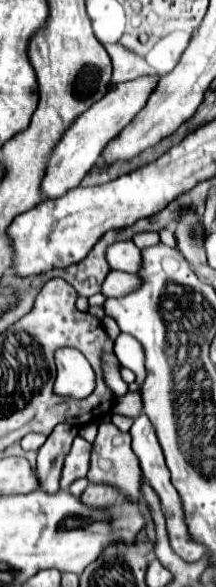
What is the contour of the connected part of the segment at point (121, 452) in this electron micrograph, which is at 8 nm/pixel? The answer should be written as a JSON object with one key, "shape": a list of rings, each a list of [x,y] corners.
{"shape":[[[100,423],[98,437],[92,445],[92,463],[90,463],[90,471],[88,471],[86,479],[90,483],[106,483],[106,485],[118,487],[126,501],[138,503],[140,485],[142,485],[142,471],[140,471],[138,457],[134,455],[132,447],[130,447],[130,435],[128,433],[122,433],[112,423]]]}

